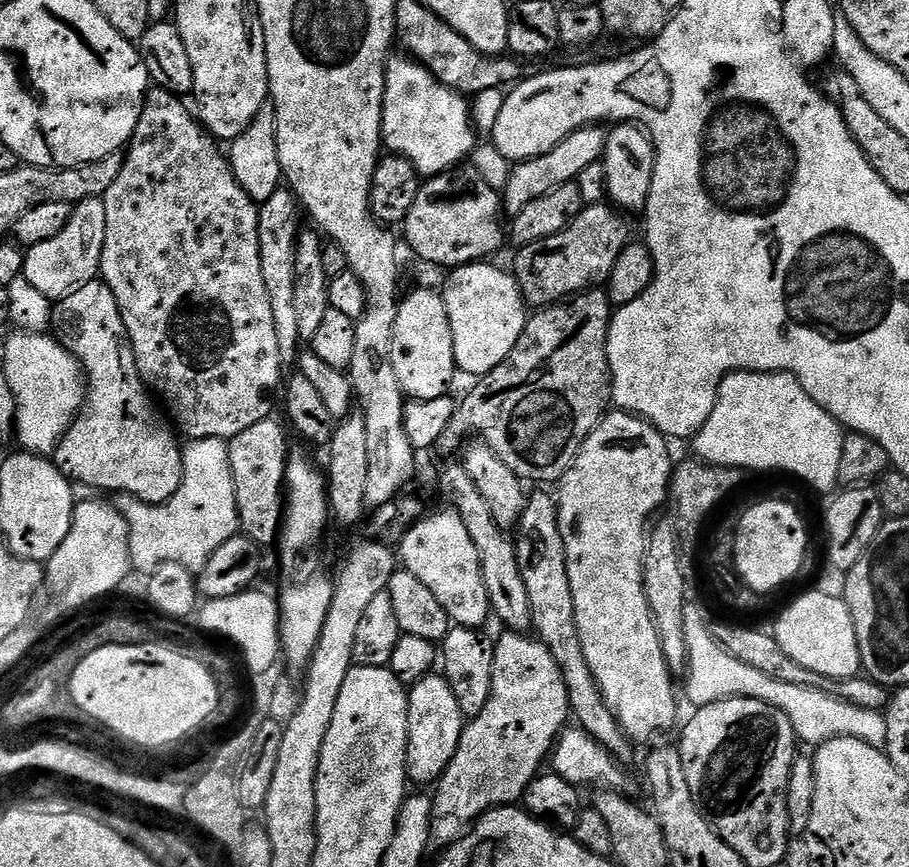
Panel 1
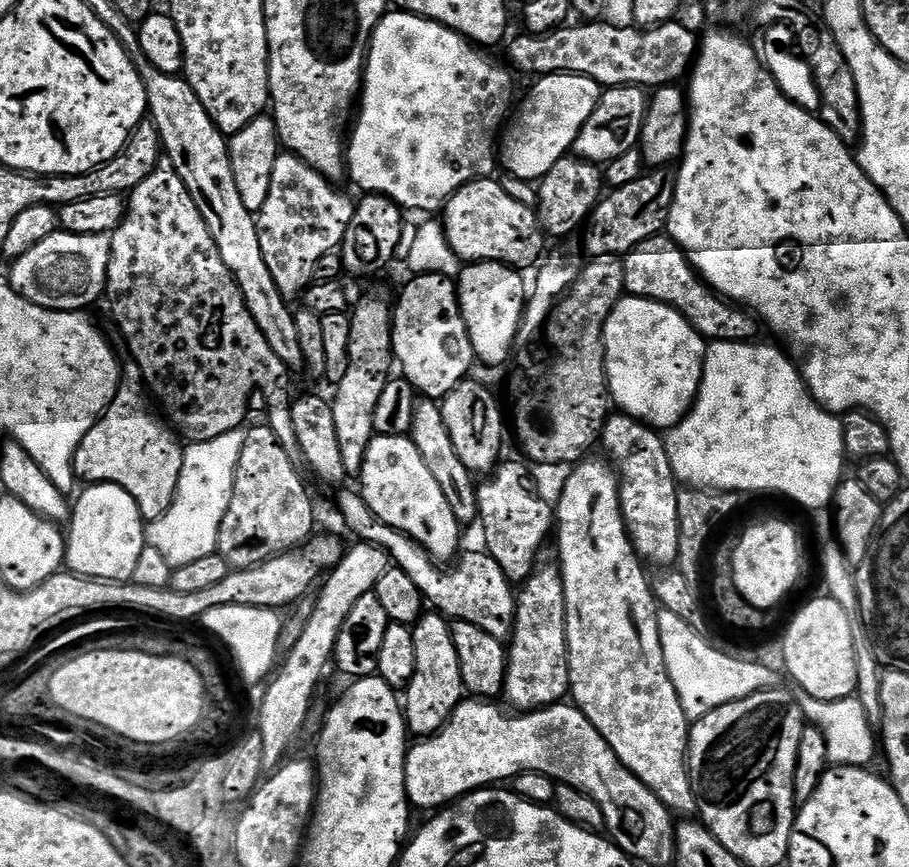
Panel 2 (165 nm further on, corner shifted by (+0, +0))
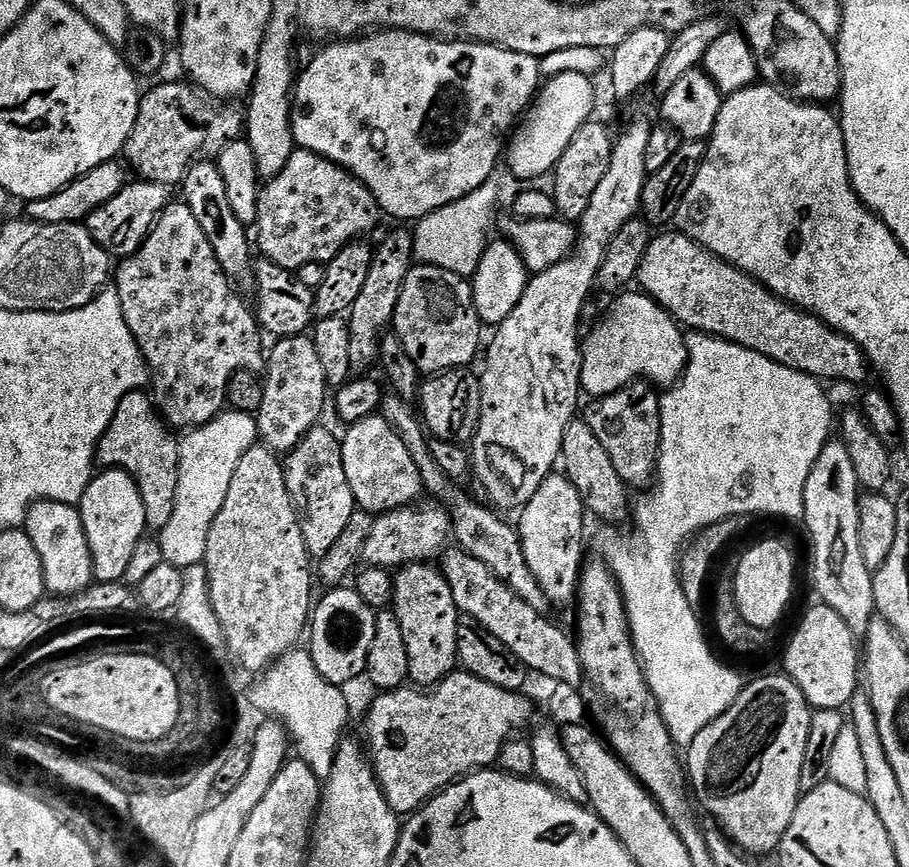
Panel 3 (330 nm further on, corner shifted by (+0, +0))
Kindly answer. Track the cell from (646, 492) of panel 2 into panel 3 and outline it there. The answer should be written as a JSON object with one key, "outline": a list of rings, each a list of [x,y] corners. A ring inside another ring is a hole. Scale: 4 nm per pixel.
{"outline":[[[636,380],[614,394],[593,399],[586,413],[590,430],[594,430],[594,435],[602,441],[606,454],[610,454],[614,470],[618,470],[624,483],[633,489],[647,489],[656,474],[662,430],[660,397],[661,393],[651,383]]]}

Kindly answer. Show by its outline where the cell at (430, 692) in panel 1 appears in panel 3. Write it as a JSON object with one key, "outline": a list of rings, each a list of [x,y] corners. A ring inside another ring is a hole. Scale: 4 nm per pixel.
{"outline":[[[421,562],[406,564],[399,569],[394,576],[394,594],[390,608],[398,618],[398,626],[402,626],[402,638],[406,641],[406,654],[410,657],[409,681],[416,686],[431,686],[449,676],[458,664],[456,658],[458,622],[462,614],[456,608],[454,594],[450,594],[450,586],[441,574],[439,567],[428,562]]]}

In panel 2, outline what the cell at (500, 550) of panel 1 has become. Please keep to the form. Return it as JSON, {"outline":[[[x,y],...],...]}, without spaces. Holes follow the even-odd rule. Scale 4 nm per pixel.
{"outline":[[[417,399],[410,439],[414,442],[414,446],[418,446],[418,454],[422,454],[422,462],[426,462],[426,467],[429,468],[430,474],[434,474],[438,486],[442,486],[442,494],[446,494],[446,502],[450,502],[450,510],[454,510],[461,525],[475,525],[478,520],[477,481],[474,479],[474,474],[462,462],[462,458],[458,458],[458,450],[454,450],[450,430],[446,430],[443,407],[435,399]]]}

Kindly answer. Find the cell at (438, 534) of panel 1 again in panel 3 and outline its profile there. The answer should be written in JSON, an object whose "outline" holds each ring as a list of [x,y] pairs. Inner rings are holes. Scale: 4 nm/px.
{"outline":[[[377,414],[375,416],[362,418],[356,424],[351,425],[347,431],[348,433],[343,433],[342,436],[342,462],[346,462],[346,479],[350,481],[350,490],[354,490],[357,509],[373,514],[383,514],[386,512],[393,512],[395,508],[415,505],[417,501],[421,499],[422,493],[424,492],[424,483],[418,474],[418,466],[414,466],[414,458],[410,458],[410,450],[406,450],[406,445],[402,442],[402,438],[398,438],[398,434],[394,434],[394,430],[384,421],[383,416]]]}

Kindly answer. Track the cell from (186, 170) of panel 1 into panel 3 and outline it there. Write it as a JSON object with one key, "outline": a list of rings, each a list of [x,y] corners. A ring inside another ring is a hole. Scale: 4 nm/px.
{"outline":[[[169,202],[164,208],[164,212],[156,220],[155,226],[152,227],[152,233],[146,238],[146,242],[142,242],[142,246],[132,256],[123,257],[119,261],[120,264],[114,268],[114,286],[118,290],[118,298],[122,301],[122,318],[126,318],[126,326],[130,326],[130,334],[134,334],[134,342],[138,342],[138,346],[144,355],[144,361],[148,364],[148,374],[150,377],[150,395],[163,419],[167,421],[173,429],[191,430],[193,428],[201,428],[204,424],[208,424],[215,416],[219,416],[225,411],[228,402],[228,387],[230,386],[230,378],[235,372],[241,372],[247,368],[256,370],[265,363],[266,356],[262,351],[260,353],[260,336],[262,337],[262,329],[254,315],[253,309],[244,305],[244,300],[238,293],[232,289],[233,281],[224,273],[222,266],[218,262],[218,258],[214,254],[214,246],[210,246],[210,242],[206,238],[206,234],[202,230],[202,226],[198,226],[198,218],[194,218],[194,214],[190,210],[190,206],[183,202]]]}

